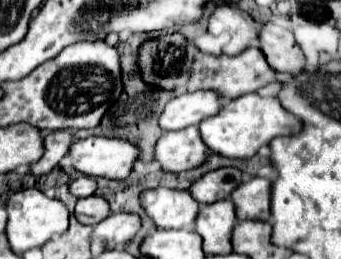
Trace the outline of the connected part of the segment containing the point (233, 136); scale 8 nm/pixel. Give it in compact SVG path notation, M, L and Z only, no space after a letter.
M246 94L236 100L224 102L218 116L200 122L200 134L204 144L226 158L252 158L262 146L268 146L278 136L294 136L302 130L302 120L282 108L278 98L262 98L258 94Z

